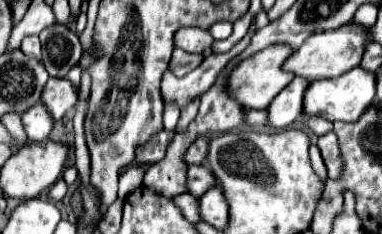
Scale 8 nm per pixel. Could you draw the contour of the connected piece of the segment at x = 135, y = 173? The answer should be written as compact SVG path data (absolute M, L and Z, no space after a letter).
M129 167L121 173L119 177L119 199L127 199L129 193L133 193L135 189L141 187L143 183L143 167Z

